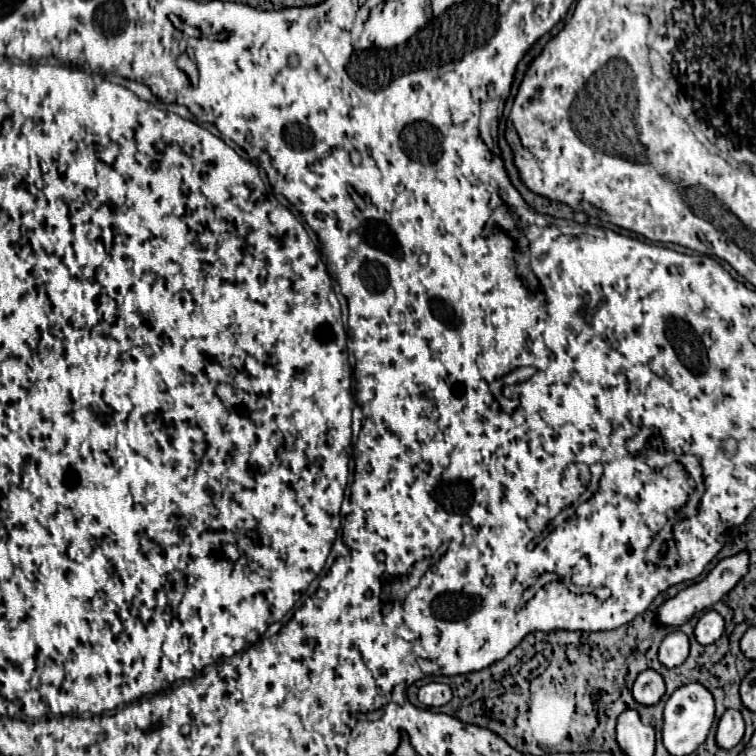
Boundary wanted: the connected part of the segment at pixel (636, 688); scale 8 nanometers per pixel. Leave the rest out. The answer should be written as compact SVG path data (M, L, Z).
M647 669L639 673L635 685L633 685L633 697L641 705L655 705L665 693L665 681L655 669Z

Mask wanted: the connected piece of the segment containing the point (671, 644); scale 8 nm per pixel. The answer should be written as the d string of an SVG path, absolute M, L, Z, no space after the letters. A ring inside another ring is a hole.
M683 631L669 633L659 647L659 661L665 667L677 667L681 665L689 655L689 637Z

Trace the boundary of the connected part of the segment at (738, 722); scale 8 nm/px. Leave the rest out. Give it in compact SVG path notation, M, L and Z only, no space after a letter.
M727 709L723 713L723 717L719 719L717 743L723 749L731 749L743 739L743 733L745 733L745 721L743 721L741 713L737 709Z

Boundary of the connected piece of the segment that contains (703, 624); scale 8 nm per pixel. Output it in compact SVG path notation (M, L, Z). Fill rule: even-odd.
M709 609L705 611L705 615L699 619L697 627L695 627L695 637L701 645L709 645L713 641L717 641L723 635L723 617Z

